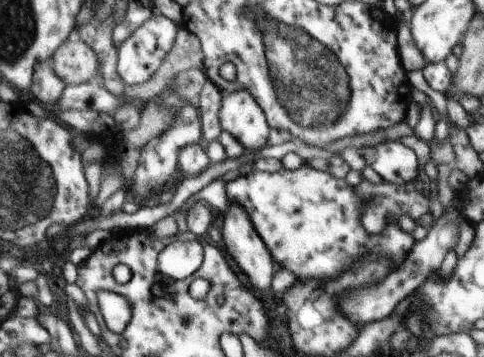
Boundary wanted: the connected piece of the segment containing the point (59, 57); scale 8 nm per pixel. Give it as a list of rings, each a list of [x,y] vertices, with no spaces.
[[[81,37],[77,41],[66,40],[52,57],[53,68],[67,85],[80,85],[95,81],[96,71],[98,71],[98,67],[101,67],[99,60],[96,50]]]

